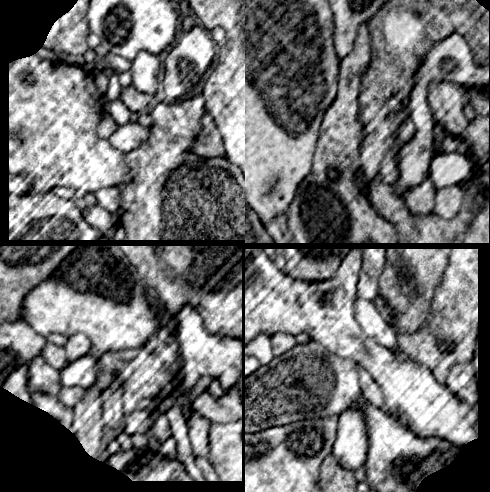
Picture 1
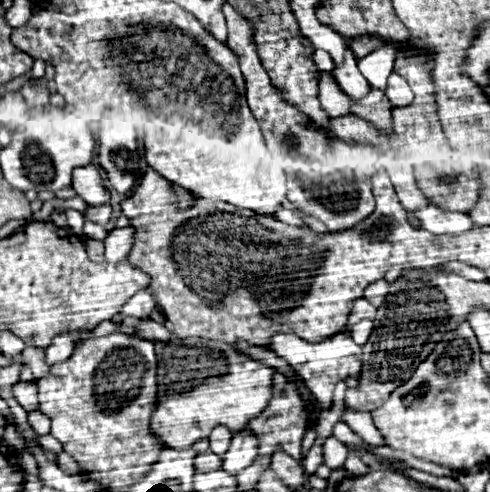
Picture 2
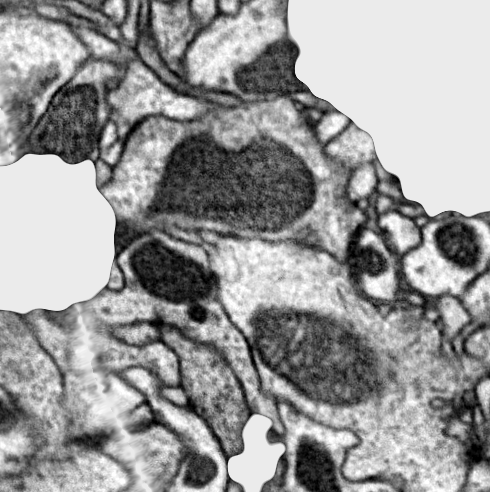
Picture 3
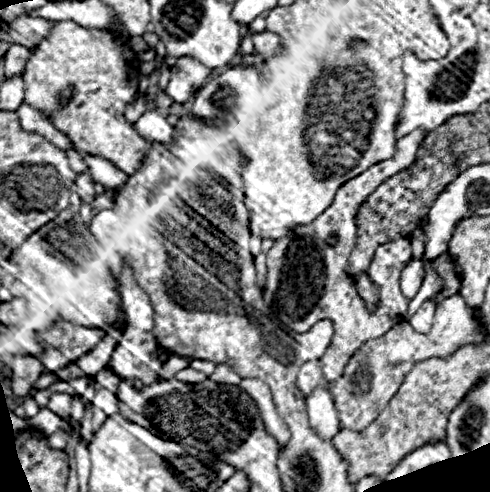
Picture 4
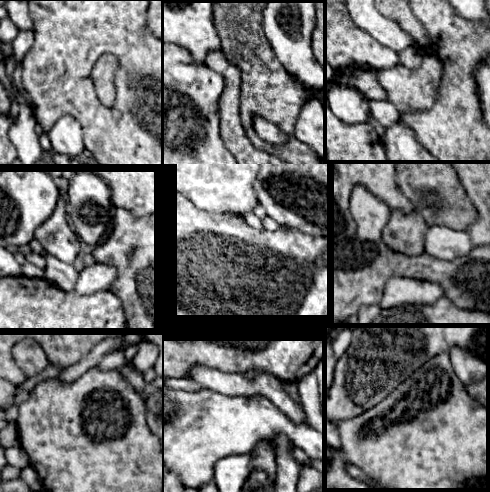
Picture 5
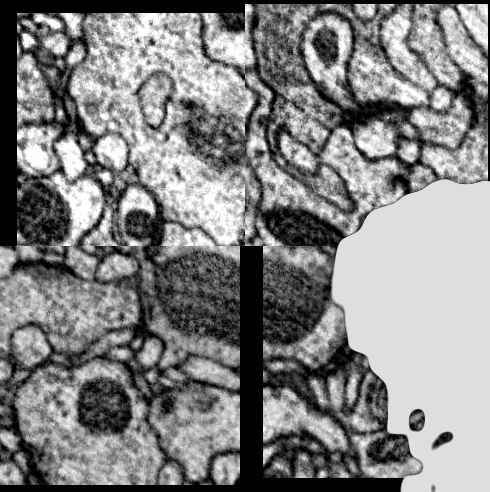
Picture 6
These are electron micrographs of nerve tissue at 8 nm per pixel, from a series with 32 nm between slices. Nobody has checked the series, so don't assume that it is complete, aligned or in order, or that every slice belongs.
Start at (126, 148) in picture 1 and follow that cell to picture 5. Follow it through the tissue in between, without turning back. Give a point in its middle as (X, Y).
(99, 277)

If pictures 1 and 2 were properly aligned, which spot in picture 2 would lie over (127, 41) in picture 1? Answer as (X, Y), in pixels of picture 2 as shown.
(55, 173)

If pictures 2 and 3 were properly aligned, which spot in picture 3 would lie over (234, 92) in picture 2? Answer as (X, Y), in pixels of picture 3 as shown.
(261, 349)

